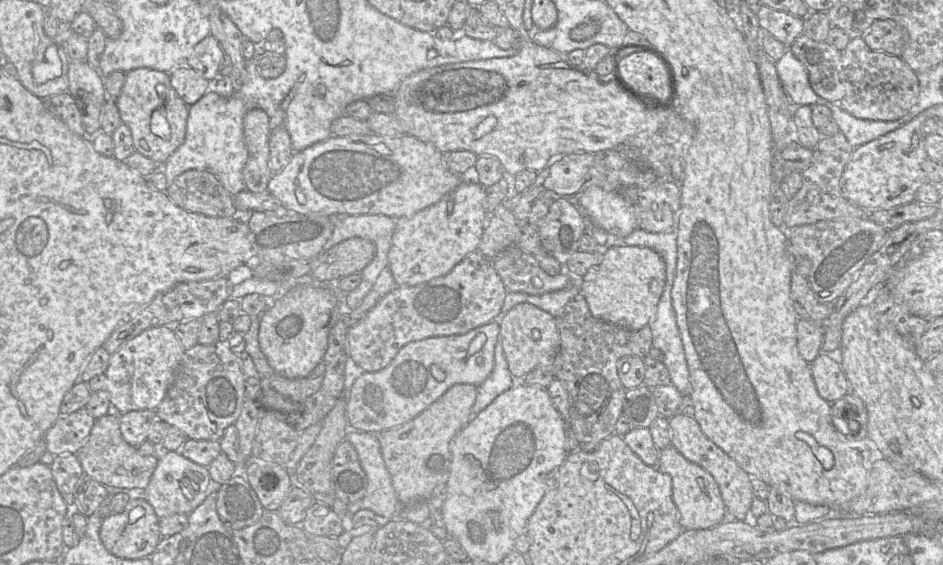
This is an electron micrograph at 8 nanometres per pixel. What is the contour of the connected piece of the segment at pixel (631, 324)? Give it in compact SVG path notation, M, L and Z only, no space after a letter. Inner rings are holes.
M639 246L604 248L602 261L582 277L581 294L591 314L611 324L639 330L653 319L666 282L666 263L654 250Z

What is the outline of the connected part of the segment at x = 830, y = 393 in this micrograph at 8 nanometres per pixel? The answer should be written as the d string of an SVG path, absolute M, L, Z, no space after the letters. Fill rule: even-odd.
M820 353L810 367L818 394L830 404L851 392L841 364L832 355Z

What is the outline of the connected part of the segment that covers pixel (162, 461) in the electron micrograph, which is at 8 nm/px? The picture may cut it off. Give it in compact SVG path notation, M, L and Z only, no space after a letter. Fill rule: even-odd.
M159 450L159 461L144 489L144 498L159 519L177 513L188 515L205 500L210 491L218 491L221 485L212 481L206 466L192 462L180 452Z

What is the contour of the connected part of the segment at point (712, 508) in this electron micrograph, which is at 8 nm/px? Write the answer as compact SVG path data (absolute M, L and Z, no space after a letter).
M669 446L660 450L656 467L672 478L672 499L683 530L712 528L728 518L726 506L713 476L701 466L688 461L676 448Z

